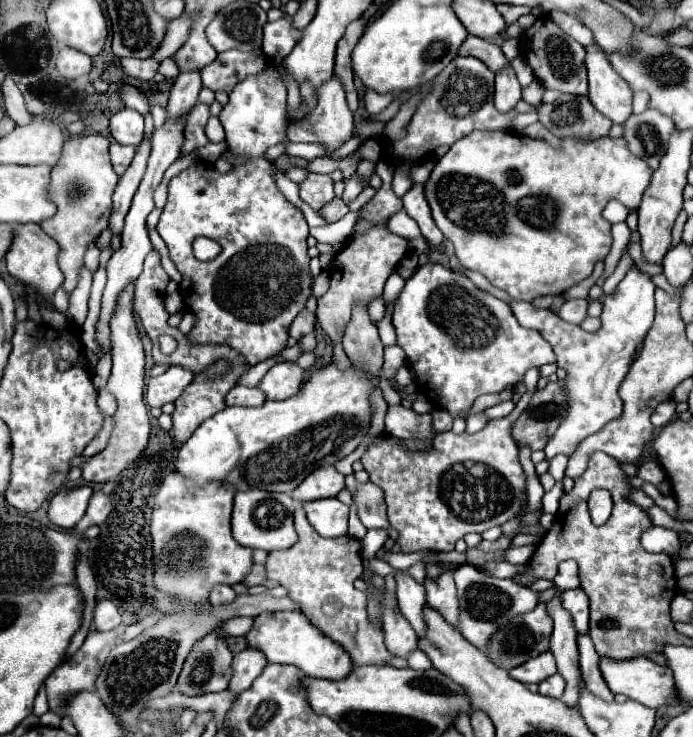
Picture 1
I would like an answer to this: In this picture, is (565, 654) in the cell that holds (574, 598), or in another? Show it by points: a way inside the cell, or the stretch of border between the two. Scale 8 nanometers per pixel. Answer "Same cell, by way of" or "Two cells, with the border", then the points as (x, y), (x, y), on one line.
Two cells, with the border (562, 592), (561, 599), (563, 607), (567, 608), (567, 611), (570, 611), (572, 613), (575, 629), (578, 631), (578, 634)

